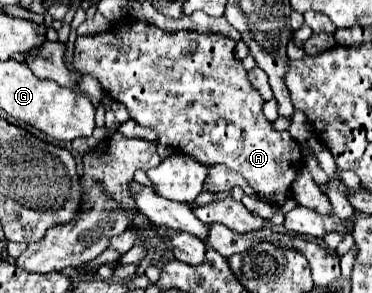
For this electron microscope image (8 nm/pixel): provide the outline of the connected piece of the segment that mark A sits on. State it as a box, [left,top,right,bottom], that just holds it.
[74,16,302,204]

